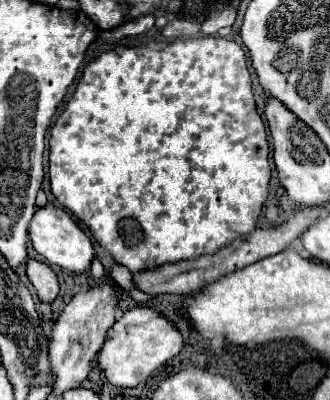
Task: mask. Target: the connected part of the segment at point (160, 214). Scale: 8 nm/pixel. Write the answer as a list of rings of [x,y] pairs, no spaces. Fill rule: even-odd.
[[[204,36],[172,42],[150,42],[144,46],[116,46],[84,68],[84,74],[78,80],[74,94],[68,98],[64,112],[58,116],[50,130],[50,184],[58,204],[76,214],[88,226],[90,234],[96,234],[98,244],[104,246],[118,264],[126,266],[130,272],[140,272],[168,262],[214,254],[238,236],[252,232],[268,198],[268,152],[270,150],[266,142],[266,128],[256,112],[256,102],[250,88],[250,74],[246,68],[246,56],[236,42]],[[230,204],[234,206],[234,212],[238,216],[230,216]]]

